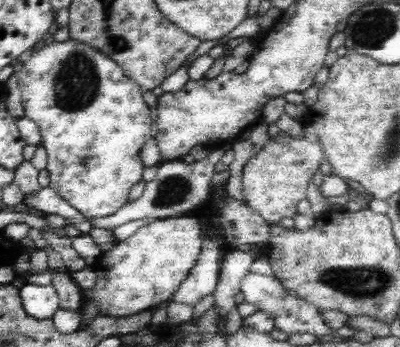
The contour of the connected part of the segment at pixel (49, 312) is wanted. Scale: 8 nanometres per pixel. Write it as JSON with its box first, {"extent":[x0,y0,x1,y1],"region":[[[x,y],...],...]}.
{"extent":[17,280,59,319],"region":[[[17,280],[22,306],[26,314],[39,319],[51,319],[59,310],[58,294],[52,284],[35,284]]]}

